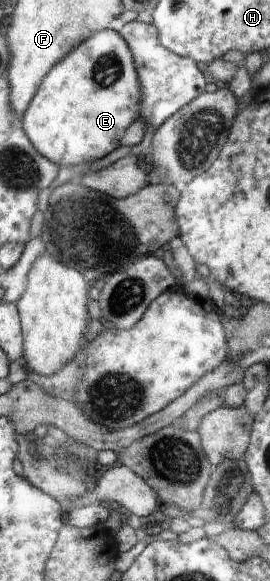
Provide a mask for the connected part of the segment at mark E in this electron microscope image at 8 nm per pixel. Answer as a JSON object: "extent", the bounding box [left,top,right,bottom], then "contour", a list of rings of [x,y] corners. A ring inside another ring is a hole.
{"extent":[21,31,140,167],"contour":[[[100,31],[94,35],[94,39],[88,39],[54,71],[54,75],[48,75],[50,79],[44,79],[38,86],[37,93],[30,103],[30,111],[21,117],[26,135],[33,142],[43,156],[50,162],[63,166],[83,165],[87,167],[96,159],[104,155],[114,155],[122,143],[126,143],[126,135],[134,131],[134,123],[138,123],[140,117],[140,83],[132,61],[133,55],[126,41],[114,33],[114,31]]]}

